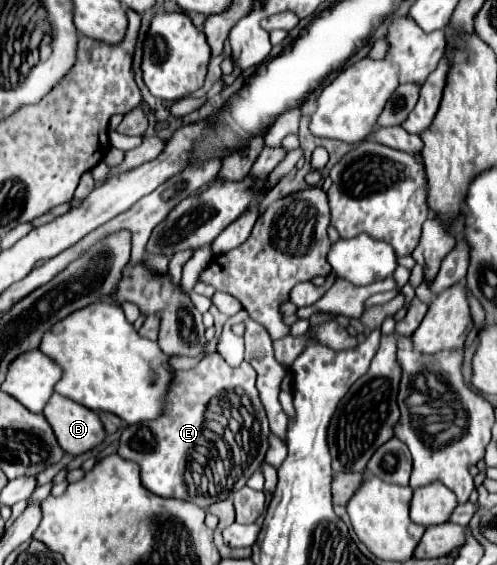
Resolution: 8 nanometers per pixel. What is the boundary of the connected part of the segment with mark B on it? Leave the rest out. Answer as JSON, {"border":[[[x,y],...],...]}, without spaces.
{"border":[[[57,392],[49,398],[43,414],[49,420],[61,448],[71,456],[79,456],[99,446],[107,436],[97,412]]]}

